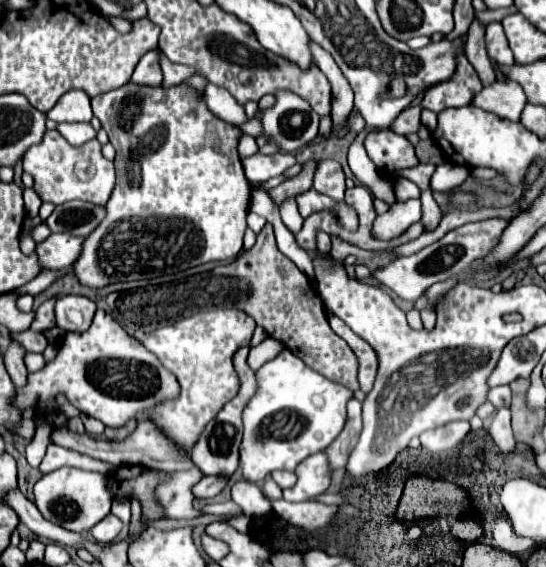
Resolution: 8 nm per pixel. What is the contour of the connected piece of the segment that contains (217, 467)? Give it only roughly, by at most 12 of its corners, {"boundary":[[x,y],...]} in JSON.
{"boundary":[[249,346],[233,358],[239,394],[205,428],[191,460],[207,476],[239,468],[241,414],[257,390]]}

